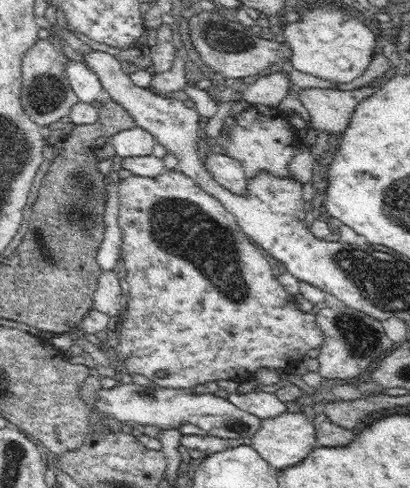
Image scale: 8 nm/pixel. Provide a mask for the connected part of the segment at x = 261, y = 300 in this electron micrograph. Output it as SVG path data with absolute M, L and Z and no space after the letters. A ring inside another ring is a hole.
M168 170L159 177L130 177L119 182L120 190L120 215L118 223L121 229L122 243L121 253L124 255L126 265L126 283L130 292L130 303L128 310L123 315L122 328L118 329L118 346L114 350L116 360L124 364L124 369L131 375L138 374L148 377L150 381L164 388L184 389L195 388L197 385L208 383L208 381L238 380L238 372L251 373L260 368L284 369L290 363L303 359L307 351L320 347L322 343L322 332L317 327L315 315L302 313L296 307L296 299L292 301L293 295L284 293L284 287L272 273L270 261L266 260L263 253L258 251L249 238L245 235L241 226L236 222L235 216L228 212L214 196L202 190L198 183L192 178L184 175L183 172ZM146 327L162 327L158 331L152 329L152 333L146 333Z

